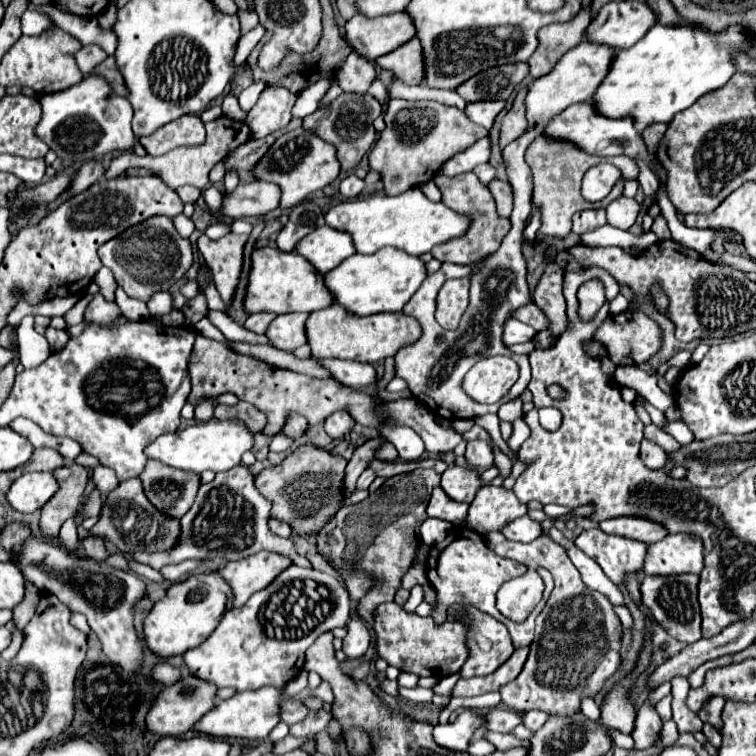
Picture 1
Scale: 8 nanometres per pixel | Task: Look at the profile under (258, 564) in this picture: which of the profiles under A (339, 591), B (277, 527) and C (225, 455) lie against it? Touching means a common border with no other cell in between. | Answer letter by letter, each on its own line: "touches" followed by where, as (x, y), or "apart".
A: touches (261, 589)
B: apart
C: apart

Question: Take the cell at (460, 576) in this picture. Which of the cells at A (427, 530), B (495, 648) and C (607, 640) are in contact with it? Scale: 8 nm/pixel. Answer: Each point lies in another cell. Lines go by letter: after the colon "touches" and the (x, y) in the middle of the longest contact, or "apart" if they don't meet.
A: touches (442, 540)
B: touches (488, 615)
C: touches (502, 556)

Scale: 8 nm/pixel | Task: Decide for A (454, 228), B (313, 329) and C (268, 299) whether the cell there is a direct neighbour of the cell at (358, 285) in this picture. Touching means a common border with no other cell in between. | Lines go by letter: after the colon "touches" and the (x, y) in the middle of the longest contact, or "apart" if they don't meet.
A: touches (385, 247)
B: touches (364, 316)
C: touches (327, 289)

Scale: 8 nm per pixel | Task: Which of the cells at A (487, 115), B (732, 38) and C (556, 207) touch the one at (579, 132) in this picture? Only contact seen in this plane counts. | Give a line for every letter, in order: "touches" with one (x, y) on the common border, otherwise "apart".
A: apart
B: touches (616, 118)
C: touches (584, 151)

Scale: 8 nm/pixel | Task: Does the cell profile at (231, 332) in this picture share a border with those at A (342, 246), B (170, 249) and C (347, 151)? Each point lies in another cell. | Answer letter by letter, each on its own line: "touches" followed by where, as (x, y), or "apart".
A: apart
B: apart
C: apart

